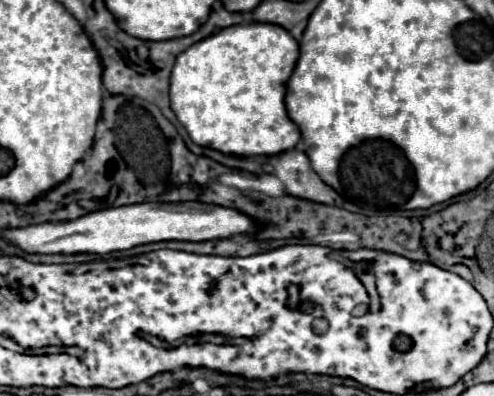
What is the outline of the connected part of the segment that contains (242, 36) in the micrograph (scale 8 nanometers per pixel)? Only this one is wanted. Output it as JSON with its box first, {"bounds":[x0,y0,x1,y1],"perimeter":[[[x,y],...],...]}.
{"bounds":[171,23,301,157],"perimeter":[[[249,23],[219,29],[177,55],[171,71],[171,109],[195,145],[213,147],[215,151],[237,157],[277,155],[289,151],[301,139],[299,127],[289,119],[283,101],[285,83],[295,69],[297,59],[299,43],[279,25]]]}

